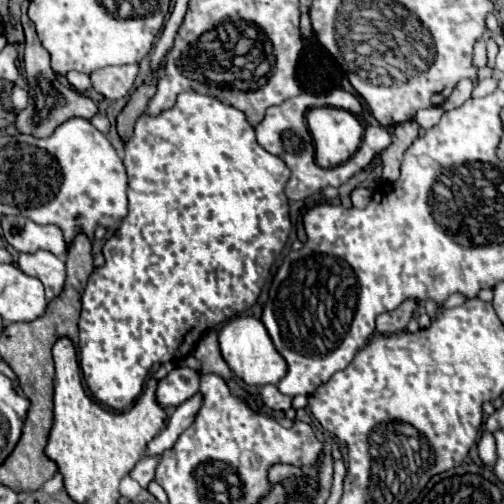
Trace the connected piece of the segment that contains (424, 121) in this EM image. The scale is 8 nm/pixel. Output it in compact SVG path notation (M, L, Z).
M436 106L436 108L424 108L416 114L416 122L426 130L426 128L432 128L444 114L444 108L442 106Z

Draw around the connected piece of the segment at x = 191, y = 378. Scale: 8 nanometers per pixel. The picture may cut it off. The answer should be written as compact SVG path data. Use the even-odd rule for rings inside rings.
M174 368L166 378L158 382L156 400L162 408L180 406L188 398L192 398L200 388L200 374L190 368Z

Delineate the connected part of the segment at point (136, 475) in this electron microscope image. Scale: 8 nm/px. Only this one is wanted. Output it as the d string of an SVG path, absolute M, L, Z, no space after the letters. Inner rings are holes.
M144 456L144 458L140 458L140 462L132 468L130 476L132 476L142 488L146 488L146 486L154 480L154 470L156 470L158 460L160 460L160 456Z

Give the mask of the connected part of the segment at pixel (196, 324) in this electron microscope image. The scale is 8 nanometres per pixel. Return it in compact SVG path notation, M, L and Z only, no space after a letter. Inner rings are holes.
M182 92L178 96L176 106L170 110L164 110L160 116L152 118L148 114L142 114L134 126L134 134L124 144L122 162L128 172L128 202L130 202L128 214L122 218L120 226L116 228L112 238L106 240L106 244L102 248L106 264L102 268L96 268L86 284L78 323L78 357L86 386L98 402L102 402L118 412L132 408L134 400L142 392L146 374L152 368L152 364L182 360L184 356L194 352L196 342L206 332L218 328L222 322L232 320L234 316L242 314L244 310L248 310L256 304L256 300L270 276L270 268L276 262L276 256L282 252L284 244L288 242L288 236L292 230L292 222L288 218L288 198L284 194L284 186L290 176L288 166L278 156L272 156L270 152L266 152L256 142L254 126L248 124L246 116L240 110L222 104L220 100L216 100L212 96L204 96L198 92Z

